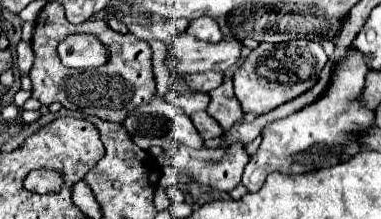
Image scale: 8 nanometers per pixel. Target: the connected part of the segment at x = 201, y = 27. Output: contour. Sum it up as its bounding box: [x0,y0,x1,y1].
[187,17,223,41]

